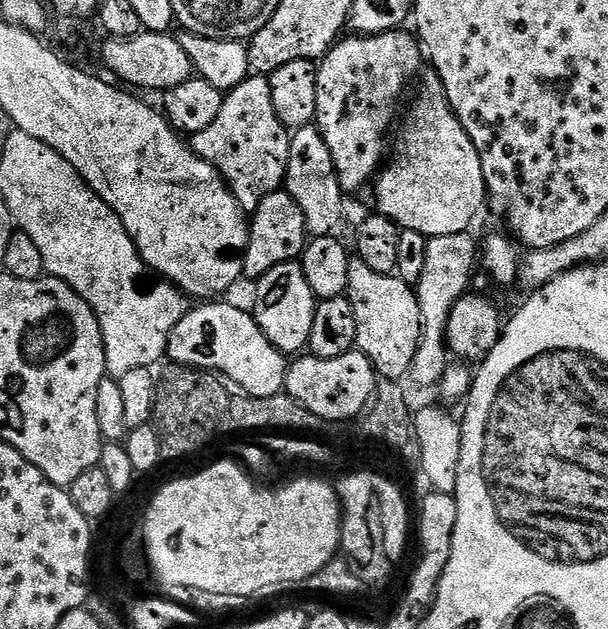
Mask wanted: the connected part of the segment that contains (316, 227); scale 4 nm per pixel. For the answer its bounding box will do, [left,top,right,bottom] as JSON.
[284,126,346,237]

